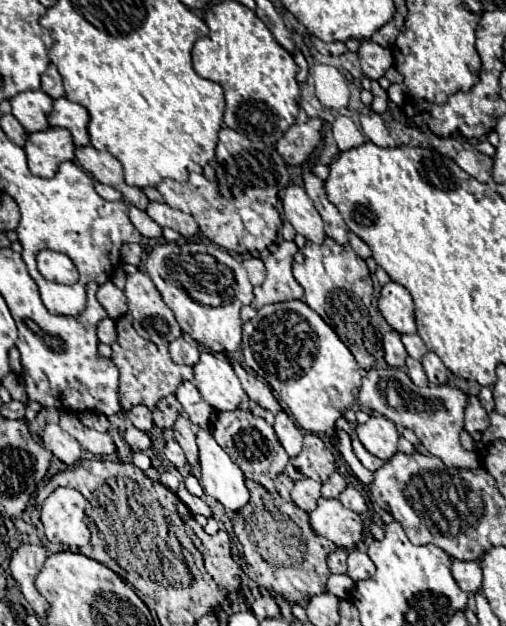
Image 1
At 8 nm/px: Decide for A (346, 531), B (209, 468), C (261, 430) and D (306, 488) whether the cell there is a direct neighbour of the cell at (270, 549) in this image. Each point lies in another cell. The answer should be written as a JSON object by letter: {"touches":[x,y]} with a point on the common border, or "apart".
{"A":{"touches":[320,535]},"B":{"touches":[249,497]},"C":{"touches":[263,485]},"D":{"touches":[291,499]}}

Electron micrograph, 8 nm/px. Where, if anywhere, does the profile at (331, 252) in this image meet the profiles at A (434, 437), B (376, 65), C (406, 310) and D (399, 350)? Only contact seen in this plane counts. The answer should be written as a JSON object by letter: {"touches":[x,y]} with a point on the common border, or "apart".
{"A":{"touches":[374,368]},"B":"apart","C":{"touches":[377,309]},"D":{"touches":[383,349]}}

